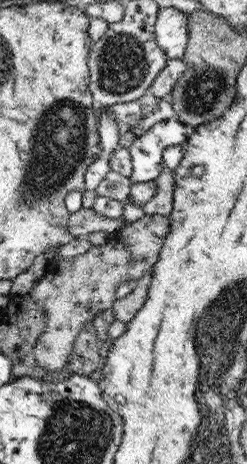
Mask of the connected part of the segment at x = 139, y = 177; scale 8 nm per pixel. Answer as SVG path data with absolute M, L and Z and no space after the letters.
M176 119L155 123L149 131L135 137L128 147L132 172L128 177L135 189L153 181L165 168L162 155L166 147L186 142L187 127Z

